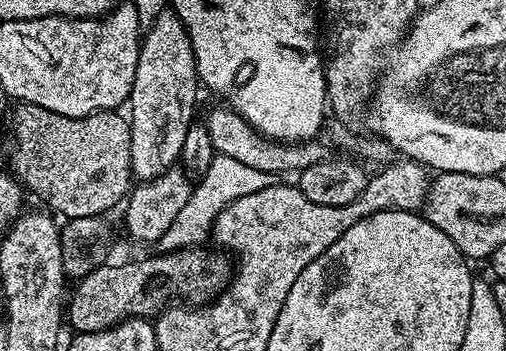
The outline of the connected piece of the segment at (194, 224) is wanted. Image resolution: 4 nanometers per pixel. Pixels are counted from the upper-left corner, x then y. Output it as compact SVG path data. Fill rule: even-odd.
M214 155L207 174L203 174L201 179L196 181L191 198L187 198L183 210L179 210L179 218L175 218L175 222L171 222L169 229L161 235L160 251L162 253L175 252L179 248L196 248L204 245L206 243L204 240L210 239L215 218L219 218L224 208L231 206L231 202L247 194L255 194L255 190L263 190L270 183L271 176L263 170L245 166L234 158Z

